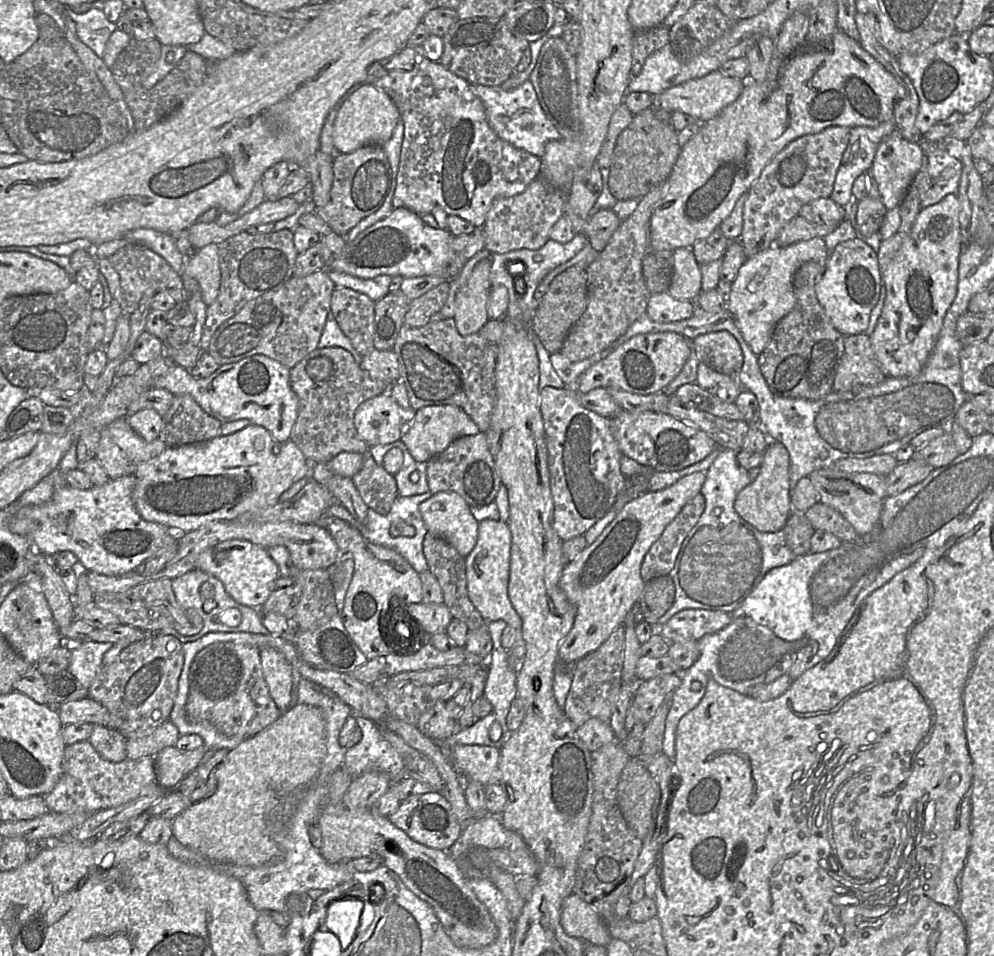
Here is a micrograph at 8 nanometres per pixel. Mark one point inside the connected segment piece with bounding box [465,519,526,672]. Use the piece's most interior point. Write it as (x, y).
(488, 565)

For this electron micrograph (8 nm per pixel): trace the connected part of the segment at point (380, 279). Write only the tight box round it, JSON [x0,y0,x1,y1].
[324,269,392,301]

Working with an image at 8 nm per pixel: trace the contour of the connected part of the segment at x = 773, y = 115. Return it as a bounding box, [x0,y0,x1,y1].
[649,30,906,251]

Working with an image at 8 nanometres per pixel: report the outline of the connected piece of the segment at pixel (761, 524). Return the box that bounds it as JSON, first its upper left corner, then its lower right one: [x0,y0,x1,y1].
[734,441,792,533]

